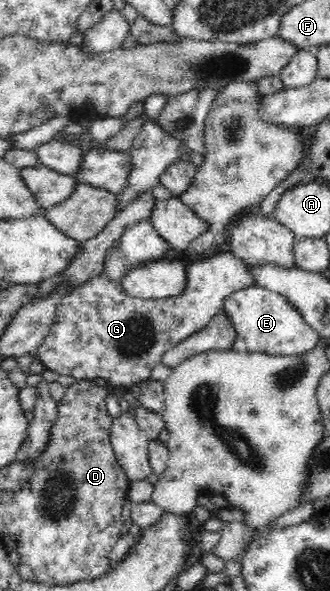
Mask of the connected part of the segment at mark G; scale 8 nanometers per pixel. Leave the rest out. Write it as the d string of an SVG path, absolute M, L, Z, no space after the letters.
M232 252L219 253L207 259L201 259L200 261L191 262L186 266L186 285L185 288L181 291L181 294L177 296L167 297L167 298L139 298L129 296L122 291L121 283L119 280L109 280L105 278L104 275L99 275L93 278L90 278L87 282L84 282L81 286L73 288L59 304L57 304L57 314L55 314L55 320L51 324L51 330L47 334L47 338L43 340L43 344L37 348L35 358L38 358L41 361L46 369L53 370L61 376L61 379L67 375L75 377L77 380L87 379L94 380L95 378L105 378L106 381L110 382L113 386L132 386L139 382L143 382L150 377L151 370L161 363L161 357L171 350L173 346L179 344L182 340L185 340L190 334L205 328L211 319L221 312L223 301L226 296L229 294L237 292L247 288L248 286L253 286L253 277L250 274L248 269L249 265L245 263L241 258L237 258Z

